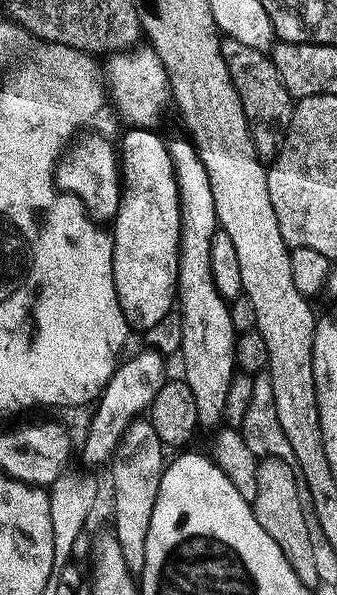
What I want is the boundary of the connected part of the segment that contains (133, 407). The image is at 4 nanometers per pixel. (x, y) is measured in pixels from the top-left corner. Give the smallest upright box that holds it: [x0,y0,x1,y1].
[83,349,168,464]

